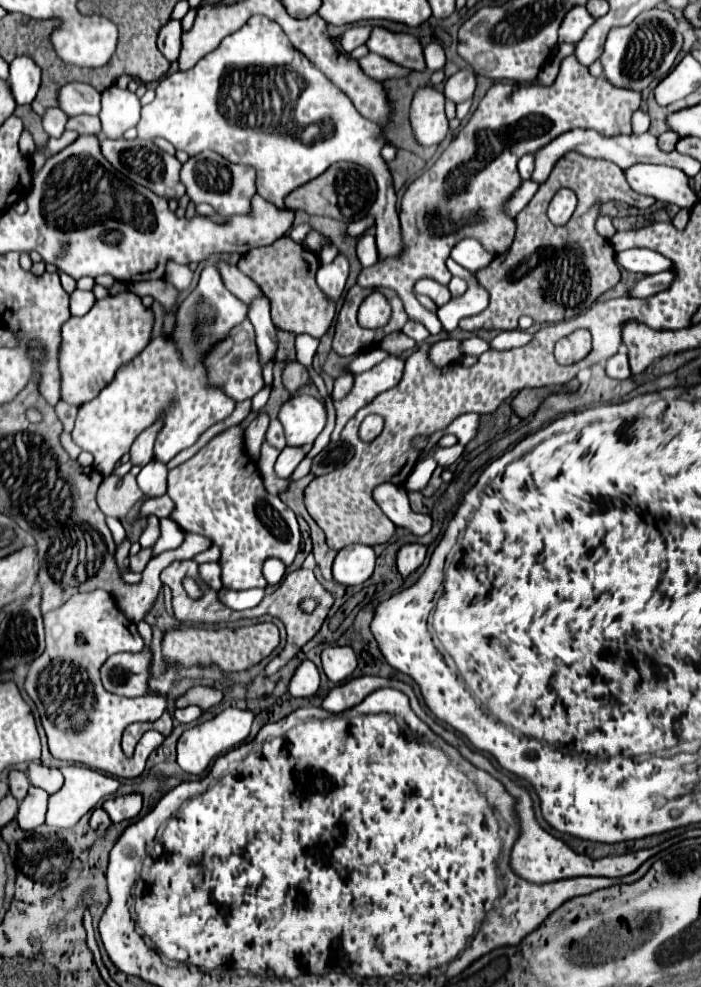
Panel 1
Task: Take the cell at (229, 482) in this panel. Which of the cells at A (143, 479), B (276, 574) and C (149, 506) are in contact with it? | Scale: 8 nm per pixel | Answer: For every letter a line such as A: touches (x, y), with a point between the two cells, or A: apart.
A: touches (166, 480)
B: touches (265, 561)
C: touches (172, 503)

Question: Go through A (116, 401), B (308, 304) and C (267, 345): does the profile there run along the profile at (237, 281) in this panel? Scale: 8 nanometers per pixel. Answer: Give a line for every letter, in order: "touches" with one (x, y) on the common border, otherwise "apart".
A: touches (226, 286)
B: touches (249, 277)
C: touches (255, 298)

